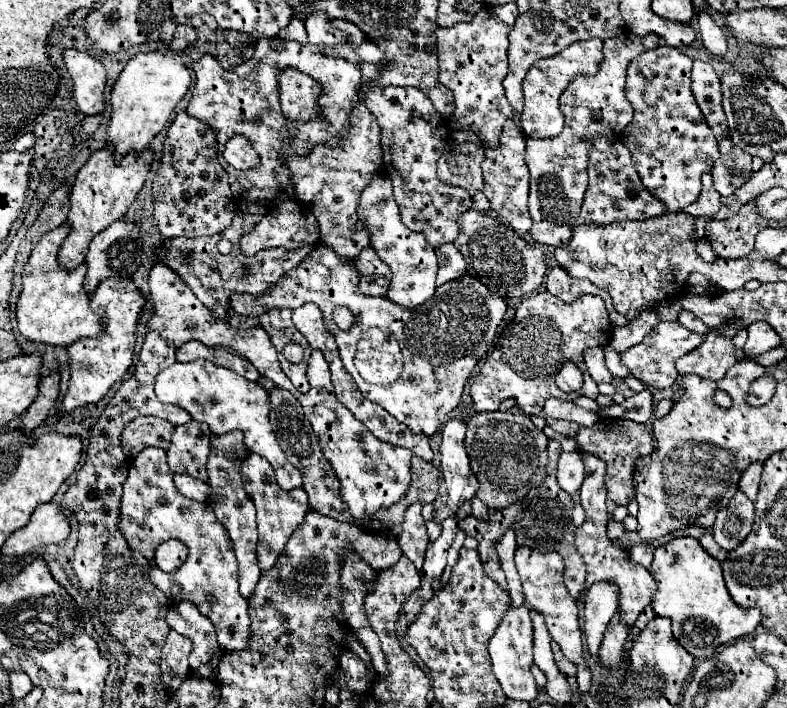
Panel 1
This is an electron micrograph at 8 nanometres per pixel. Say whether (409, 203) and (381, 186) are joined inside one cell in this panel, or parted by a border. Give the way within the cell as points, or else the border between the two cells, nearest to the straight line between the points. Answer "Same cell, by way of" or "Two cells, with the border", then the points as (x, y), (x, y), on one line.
Two cells, with the border (382, 167), (386, 169), (388, 177), (392, 180), (393, 194), (399, 205), (402, 223), (412, 231), (423, 233), (426, 241), (435, 248)

